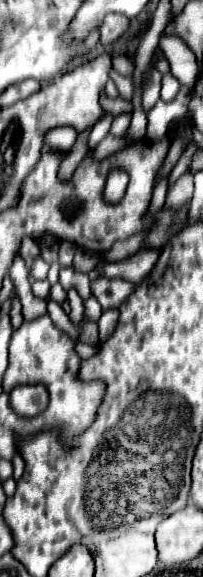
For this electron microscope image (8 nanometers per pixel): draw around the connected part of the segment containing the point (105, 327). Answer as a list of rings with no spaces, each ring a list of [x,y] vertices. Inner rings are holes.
[[[105,310],[99,318],[99,338],[101,342],[105,342],[109,338],[109,334],[113,334],[115,326],[117,326],[117,318],[119,318],[119,310]]]

